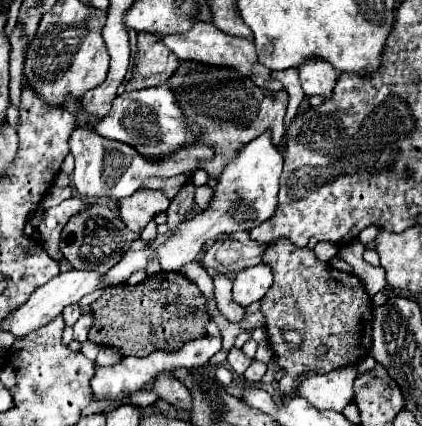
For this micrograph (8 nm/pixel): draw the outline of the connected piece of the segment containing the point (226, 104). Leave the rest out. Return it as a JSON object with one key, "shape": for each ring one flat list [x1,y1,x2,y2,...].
{"shape":[[182,61,176,75,168,79,168,83,176,91,176,99,184,111,184,115,198,123,202,129,202,145,212,145,218,155,214,157,214,163,206,163,206,171,210,177,218,179,222,175,222,169,234,159,234,155,248,145,258,135,270,131,272,143,280,147,284,129,282,121,286,115,288,105,288,93,286,91,264,91,254,87,250,79,242,79,236,71,230,69,218,69,218,67,202,67,200,63]]}

